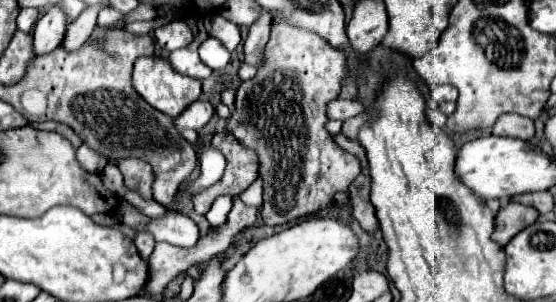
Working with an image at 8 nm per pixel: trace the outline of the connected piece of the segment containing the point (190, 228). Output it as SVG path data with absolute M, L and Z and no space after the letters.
M168 212L164 218L154 218L148 226L138 226L138 232L148 230L156 242L170 242L174 246L190 248L198 242L198 226L192 218L180 212Z

